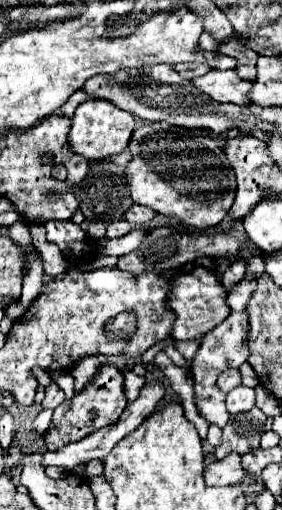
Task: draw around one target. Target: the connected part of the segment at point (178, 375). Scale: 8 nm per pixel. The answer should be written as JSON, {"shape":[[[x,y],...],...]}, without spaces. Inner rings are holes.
{"shape":[[[158,353],[154,357],[154,363],[158,367],[162,367],[162,373],[168,377],[170,381],[170,387],[174,389],[174,393],[180,397],[182,401],[182,407],[184,407],[184,415],[190,423],[196,425],[202,441],[206,437],[206,431],[208,431],[208,423],[206,419],[196,411],[196,403],[194,403],[194,385],[192,385],[192,375],[188,369],[182,369],[182,367],[176,367],[170,357],[166,353]]]}

